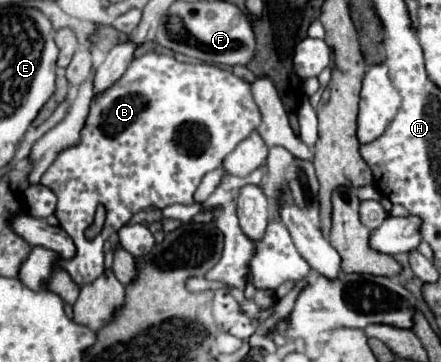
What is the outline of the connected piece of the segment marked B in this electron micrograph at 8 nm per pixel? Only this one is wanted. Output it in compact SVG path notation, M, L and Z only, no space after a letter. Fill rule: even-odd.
M145 53L145 55L137 57L137 59L133 59L133 63L127 67L125 75L123 75L111 89L107 89L101 97L93 97L93 101L91 101L91 111L89 111L89 119L87 119L87 123L85 123L85 129L81 131L81 145L77 145L77 147L73 147L73 149L65 149L65 151L55 159L55 163L45 171L45 175L41 177L41 183L47 185L51 191L55 191L55 195L57 195L57 199L59 199L59 201L57 201L57 211L55 211L55 215L59 217L59 225L65 229L65 233L67 233L67 235L75 241L75 245L77 245L77 257L73 257L71 261L61 259L61 261L57 261L57 267L67 269L69 275L73 277L73 281L75 281L77 285L81 285L81 287L87 285L87 283L91 283L91 281L95 281L95 279L103 273L103 251L101 251L101 249L103 249L103 243L109 239L111 233L119 231L119 229L131 219L131 215L135 215L135 213L139 213L139 211L143 211L143 209L149 209L149 207L159 207L159 209L163 209L163 207L173 205L173 203L193 205L193 203L195 203L193 195L195 195L195 191L197 191L201 179L205 177L205 173L209 173L209 171L221 167L221 165L223 165L223 159L225 159L241 141L245 141L259 125L261 125L261 113L259 113L259 109L257 109L257 105L255 105L255 101L253 101L251 85L249 85L247 81L239 79L237 75L233 75L231 71L225 71L225 69L219 69L219 67L207 65L207 63L181 63L181 61L177 61L175 57L157 55L157 53ZM97 205L103 205L105 211L107 211L105 225L103 225L103 229L101 229L93 239L87 239L85 231L87 231L87 227L93 223L93 215L95 215Z

